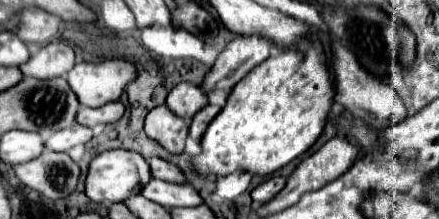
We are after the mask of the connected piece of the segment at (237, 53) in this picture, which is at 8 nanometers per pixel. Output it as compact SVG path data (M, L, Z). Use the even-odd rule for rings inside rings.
M237 36L217 56L213 66L205 74L201 88L205 92L229 92L251 68L255 68L269 56L271 46L271 40L263 40L263 36Z

